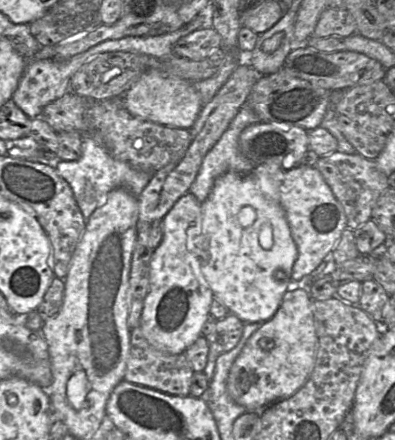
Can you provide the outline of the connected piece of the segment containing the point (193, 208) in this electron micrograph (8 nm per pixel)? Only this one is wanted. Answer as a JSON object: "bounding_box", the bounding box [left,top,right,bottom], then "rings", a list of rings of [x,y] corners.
{"bounding_box":[140,192,214,355],"rings":[[[187,192],[178,199],[162,219],[163,238],[159,246],[154,249],[150,260],[149,291],[143,304],[140,327],[151,345],[173,355],[184,353],[202,335],[202,326],[208,315],[211,314],[210,308],[214,295],[202,278],[199,264],[189,266],[185,261],[185,255],[188,254],[188,247],[186,247],[187,230],[192,224],[200,224],[201,221],[201,203],[193,194]]]}

